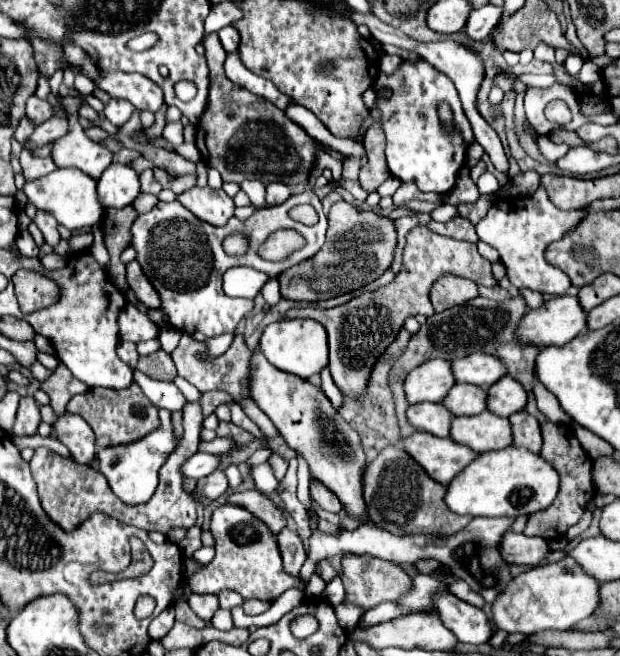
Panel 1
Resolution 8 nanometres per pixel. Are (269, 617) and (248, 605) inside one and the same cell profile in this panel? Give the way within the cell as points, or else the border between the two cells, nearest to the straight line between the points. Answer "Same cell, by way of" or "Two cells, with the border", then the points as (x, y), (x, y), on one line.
Two cells, with the border (242, 607), (242, 610), (246, 614), (248, 614), (248, 616), (257, 616), (257, 614), (262, 614), (263, 612), (269, 610), (272, 601)

